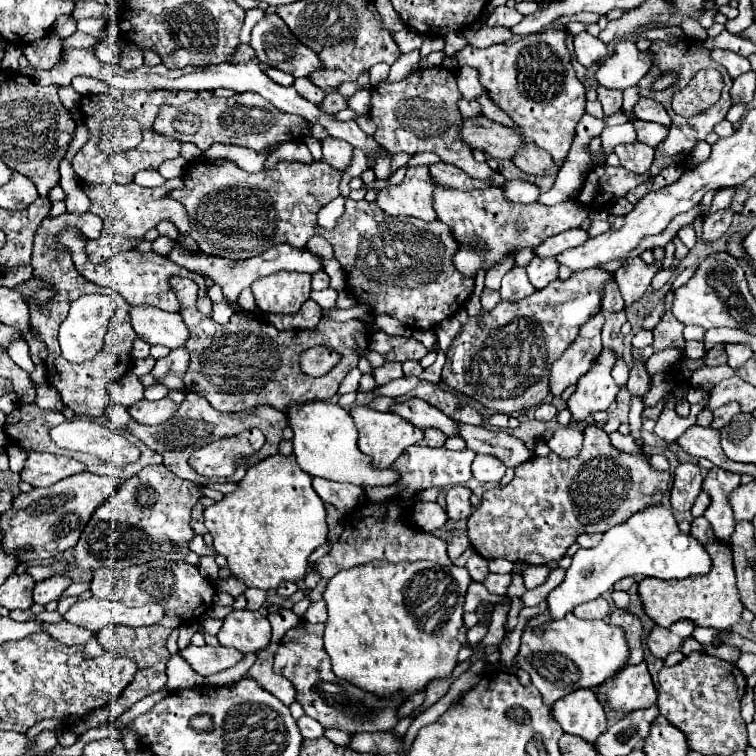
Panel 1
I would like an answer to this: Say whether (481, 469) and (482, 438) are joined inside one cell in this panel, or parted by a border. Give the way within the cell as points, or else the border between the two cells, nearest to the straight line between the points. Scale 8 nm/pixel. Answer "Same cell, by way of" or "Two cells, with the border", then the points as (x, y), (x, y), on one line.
Two cells, with the border (477, 454), (486, 454), (492, 457), (496, 457), (496, 459), (499, 459), (502, 463), (504, 463), (504, 465), (507, 468)

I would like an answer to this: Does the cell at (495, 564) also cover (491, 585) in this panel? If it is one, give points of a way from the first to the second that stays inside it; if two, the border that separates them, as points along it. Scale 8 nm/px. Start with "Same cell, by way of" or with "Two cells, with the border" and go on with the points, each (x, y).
Two cells, with the border (490, 573), (512, 574)

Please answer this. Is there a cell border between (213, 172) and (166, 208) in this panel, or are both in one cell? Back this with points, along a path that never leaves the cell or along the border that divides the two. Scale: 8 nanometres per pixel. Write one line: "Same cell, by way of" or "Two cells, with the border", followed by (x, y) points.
Two cells, with the border (172, 190), (167, 192), (166, 195), (169, 198), (180, 201), (186, 207), (188, 219), (191, 223), (192, 235)

